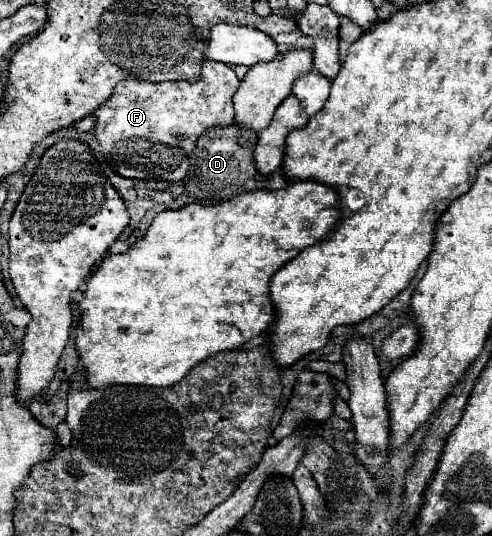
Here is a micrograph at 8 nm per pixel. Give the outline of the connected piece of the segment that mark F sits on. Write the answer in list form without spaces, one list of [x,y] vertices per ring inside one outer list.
[[[203,61],[197,81],[167,81],[167,83],[149,83],[149,81],[119,81],[113,89],[113,95],[95,109],[97,123],[93,127],[95,139],[101,143],[101,153],[109,159],[111,167],[129,179],[157,179],[157,181],[181,181],[187,173],[187,153],[195,149],[197,137],[215,125],[233,123],[233,95],[239,87],[239,79],[231,67],[217,61]]]

